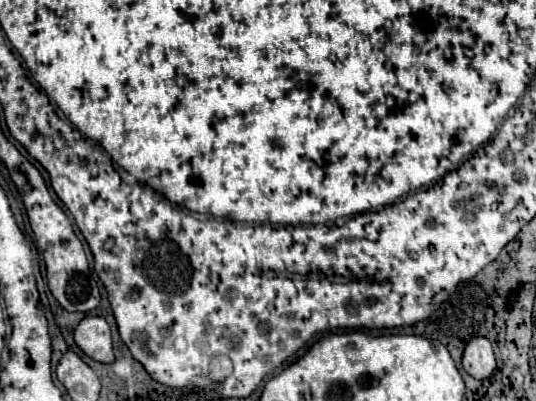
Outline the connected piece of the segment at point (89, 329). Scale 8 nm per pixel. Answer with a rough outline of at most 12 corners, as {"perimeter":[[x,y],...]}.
{"perimeter":[[85,316],[73,334],[89,358],[115,360],[105,318]]}

